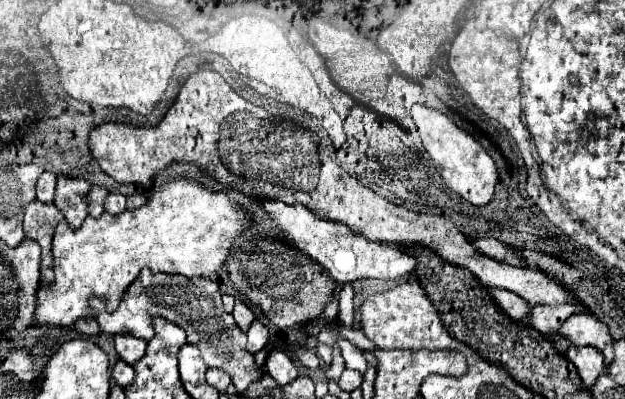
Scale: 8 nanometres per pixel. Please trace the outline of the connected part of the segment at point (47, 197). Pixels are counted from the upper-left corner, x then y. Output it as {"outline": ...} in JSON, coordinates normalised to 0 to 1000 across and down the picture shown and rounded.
{"outline":[[[70,429],[58,459],[58,499],[67,509],[83,509],[86,504],[86,474],[90,474],[90,439]]]}

